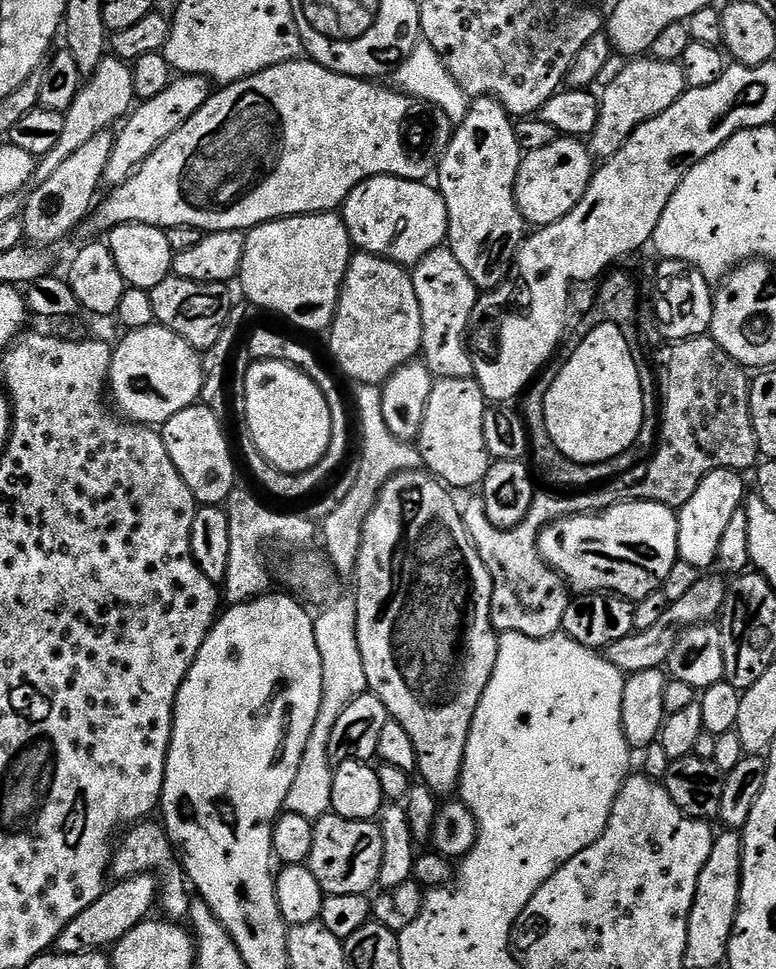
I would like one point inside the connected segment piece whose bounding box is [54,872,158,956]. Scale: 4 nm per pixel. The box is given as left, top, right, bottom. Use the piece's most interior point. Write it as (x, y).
(116, 912)

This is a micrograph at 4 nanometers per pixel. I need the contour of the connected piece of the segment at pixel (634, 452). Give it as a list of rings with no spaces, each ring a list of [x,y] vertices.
[[[649,391],[647,393],[646,403],[644,405],[644,425],[642,426],[642,430],[640,431],[639,438],[636,439],[635,442],[632,443],[632,445],[630,446],[630,450],[626,450],[618,458],[610,458],[606,462],[598,462],[597,464],[583,464],[582,462],[574,462],[570,458],[566,458],[566,454],[562,454],[562,450],[558,450],[558,446],[554,446],[554,438],[550,438],[550,430],[546,430],[546,418],[544,417],[544,402],[543,402],[543,399],[536,398],[536,400],[528,400],[528,401],[525,402],[524,408],[523,408],[522,415],[523,415],[523,418],[524,418],[524,426],[528,430],[528,447],[530,449],[530,457],[532,456],[532,462],[530,461],[530,464],[531,464],[531,467],[534,469],[535,475],[537,477],[539,477],[540,480],[542,478],[542,479],[545,480],[546,483],[553,484],[553,486],[556,487],[556,488],[553,488],[553,489],[556,489],[556,490],[584,490],[584,489],[587,489],[589,486],[600,486],[600,485],[603,485],[605,482],[612,482],[612,481],[615,481],[617,478],[624,478],[624,477],[616,477],[616,476],[626,475],[627,472],[631,470],[631,468],[638,467],[640,463],[641,463],[640,464],[640,467],[641,467],[641,465],[643,465],[645,463],[645,461],[647,461],[649,459],[649,457],[651,457],[653,455],[654,449],[655,449],[655,447],[658,443],[658,429],[660,427],[660,422],[661,422],[661,419],[662,419],[662,396],[661,396],[661,393],[659,391],[656,391],[656,392]]]

